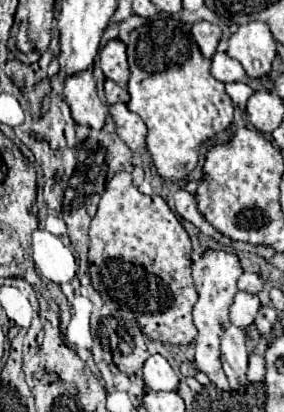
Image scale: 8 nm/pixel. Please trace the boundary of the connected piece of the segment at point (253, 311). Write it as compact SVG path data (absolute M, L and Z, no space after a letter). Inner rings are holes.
M237 292L235 302L231 306L231 324L239 326L239 328L247 328L249 324L255 322L255 316L261 308L261 302L255 294L247 294L247 292Z

